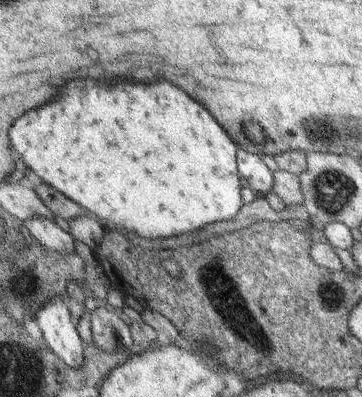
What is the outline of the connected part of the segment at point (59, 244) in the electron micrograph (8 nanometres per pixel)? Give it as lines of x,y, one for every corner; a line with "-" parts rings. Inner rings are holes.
38,217
25,222
25,234
32,236
38,243
61,255
73,255
74,240
72,235
64,232
55,221

